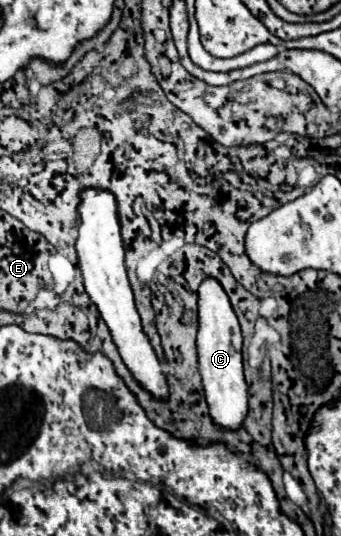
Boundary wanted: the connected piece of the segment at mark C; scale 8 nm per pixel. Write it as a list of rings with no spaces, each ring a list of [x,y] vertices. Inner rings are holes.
[[[208,277],[198,287],[198,365],[202,375],[202,385],[212,419],[226,429],[236,429],[246,417],[248,409],[248,385],[244,381],[242,367],[242,333],[238,317],[230,305],[230,299],[222,285]]]

